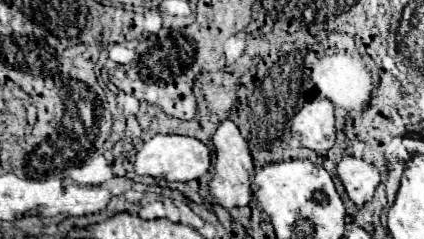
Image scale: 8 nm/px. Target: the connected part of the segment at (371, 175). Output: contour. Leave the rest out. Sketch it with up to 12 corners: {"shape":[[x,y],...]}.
{"shape":[[348,155],[336,171],[356,207],[372,199],[380,173]]}

